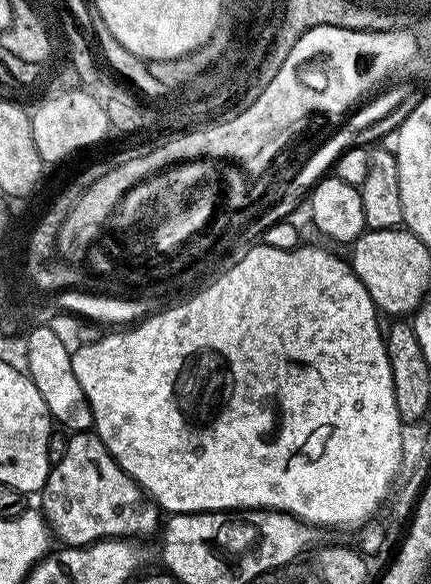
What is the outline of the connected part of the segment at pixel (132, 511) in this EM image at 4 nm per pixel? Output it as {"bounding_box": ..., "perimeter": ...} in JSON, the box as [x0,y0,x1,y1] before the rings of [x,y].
{"bounding_box":[42,431,162,548],"perimeter":[[[95,431],[73,432],[67,439],[66,454],[62,462],[51,465],[42,489],[42,511],[55,539],[69,548],[85,548],[100,540],[155,537],[162,524],[162,509],[118,466]]]}

